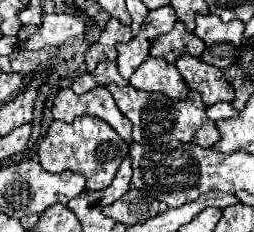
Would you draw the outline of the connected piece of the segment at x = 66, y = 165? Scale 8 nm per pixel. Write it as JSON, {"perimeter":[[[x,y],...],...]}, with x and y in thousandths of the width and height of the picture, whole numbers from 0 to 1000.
{"perimeter":[[[319,500],[287,517],[280,534],[264,526],[209,526],[185,586],[154,621],[154,698],[185,741],[303,741],[343,767],[343,810],[350,819],[398,819],[421,810],[445,784],[445,759],[476,707],[476,690],[508,664],[508,629],[413,517],[374,509],[374,500]]]}

